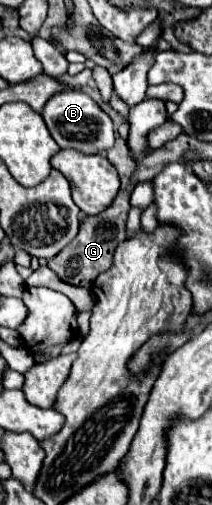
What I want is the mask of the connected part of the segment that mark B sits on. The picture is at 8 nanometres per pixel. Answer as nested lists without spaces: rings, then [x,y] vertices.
[[[66,91],[66,93],[54,95],[46,103],[46,107],[42,111],[42,117],[44,117],[46,125],[48,125],[50,135],[54,137],[54,141],[62,149],[76,149],[76,151],[80,151],[84,155],[100,155],[100,153],[106,153],[108,149],[114,147],[112,119],[86,93]]]

